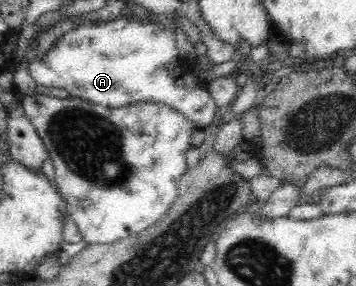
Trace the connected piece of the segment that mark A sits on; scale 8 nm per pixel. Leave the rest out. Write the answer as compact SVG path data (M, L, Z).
M118 16L104 23L82 21L76 29L60 35L54 45L42 56L38 56L28 65L28 72L39 87L64 89L69 97L82 99L110 109L130 107L133 103L163 103L172 107L184 118L192 121L198 129L204 130L213 124L217 113L216 104L208 94L207 84L196 83L186 67L182 67L178 48L176 48L175 32L170 23L153 18L151 21L132 20Z

